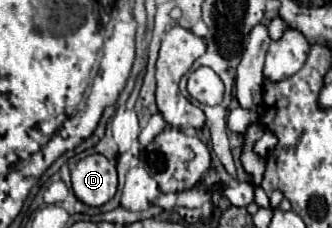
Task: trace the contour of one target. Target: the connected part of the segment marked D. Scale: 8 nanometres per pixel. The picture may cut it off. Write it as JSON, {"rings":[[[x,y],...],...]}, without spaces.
{"rings":[[[101,154],[87,156],[71,170],[73,194],[87,206],[103,206],[115,196],[117,170]]]}

